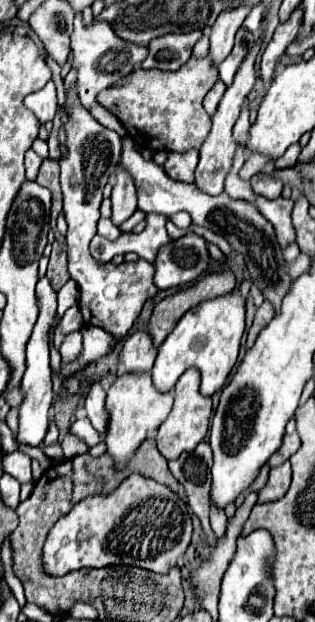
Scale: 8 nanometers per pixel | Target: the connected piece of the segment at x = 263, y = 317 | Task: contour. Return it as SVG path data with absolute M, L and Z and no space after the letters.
M263 301L263 305L257 309L257 315L255 315L255 321L253 321L253 325L251 325L251 329L249 329L249 335L247 335L247 347L251 347L253 343L255 343L255 339L257 339L257 335L259 335L259 331L271 321L271 317L275 315L275 311L273 311L273 305L269 303L269 301Z

